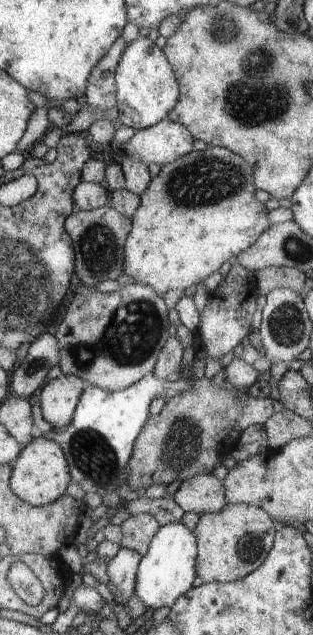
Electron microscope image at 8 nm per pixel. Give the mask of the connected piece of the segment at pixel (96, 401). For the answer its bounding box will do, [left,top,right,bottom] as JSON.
[51,372,192,497]

